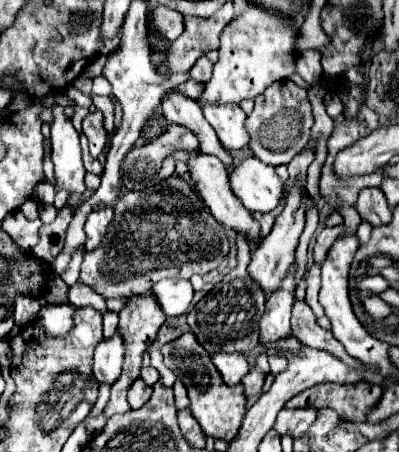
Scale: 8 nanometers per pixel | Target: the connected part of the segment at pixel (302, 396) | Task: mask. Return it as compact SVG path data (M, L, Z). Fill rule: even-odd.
M363 381L357 385L323 383L323 385L315 385L311 389L305 389L299 395L295 395L285 407L289 407L289 409L331 407L343 419L353 421L353 423L363 423L367 419L367 413L377 407L381 395L383 395L381 387L367 385Z

